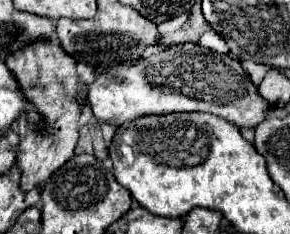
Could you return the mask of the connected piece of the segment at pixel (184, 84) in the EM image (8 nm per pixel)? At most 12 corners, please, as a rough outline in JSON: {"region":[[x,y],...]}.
{"region":[[194,42],[98,70],[100,124],[270,110],[238,60]]}

